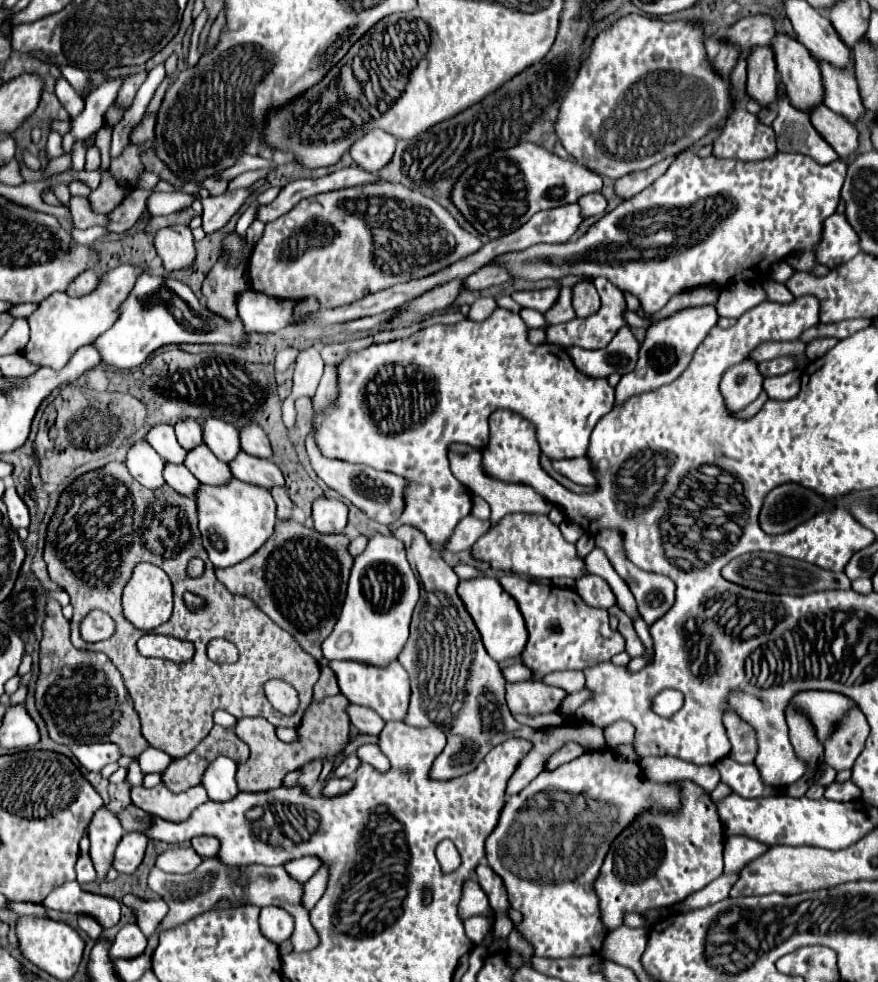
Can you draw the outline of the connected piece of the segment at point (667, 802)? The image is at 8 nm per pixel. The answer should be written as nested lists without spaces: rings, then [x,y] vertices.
[[[608,748],[586,752],[566,762],[564,766],[544,770],[520,794],[508,798],[500,816],[500,826],[496,826],[496,830],[486,840],[486,860],[490,868],[504,880],[510,906],[522,912],[524,920],[522,924],[516,924],[516,928],[520,928],[528,942],[534,946],[536,956],[566,958],[598,954],[602,950],[608,928],[602,922],[600,900],[594,892],[594,880],[612,840],[642,810],[678,810],[678,804],[680,790],[676,782],[650,782],[642,776],[638,764],[616,760]]]

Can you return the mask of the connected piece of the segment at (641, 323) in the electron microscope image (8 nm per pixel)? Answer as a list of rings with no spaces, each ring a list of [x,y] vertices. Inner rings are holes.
[[[626,310],[624,316],[626,316],[626,322],[628,322],[630,328],[648,328],[648,326],[652,326],[652,322],[644,320],[644,316],[634,314],[634,312],[630,312],[630,310]]]

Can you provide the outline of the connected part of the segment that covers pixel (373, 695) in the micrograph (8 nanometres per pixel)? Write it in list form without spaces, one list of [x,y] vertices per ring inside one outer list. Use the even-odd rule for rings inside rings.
[[[334,660],[330,662],[330,668],[334,670],[338,678],[340,692],[352,704],[374,710],[382,720],[398,720],[398,722],[404,720],[408,712],[408,704],[410,704],[410,680],[408,680],[408,672],[400,666],[400,662],[394,662],[388,668],[378,668],[370,664],[352,662],[352,660],[342,660],[342,662]]]

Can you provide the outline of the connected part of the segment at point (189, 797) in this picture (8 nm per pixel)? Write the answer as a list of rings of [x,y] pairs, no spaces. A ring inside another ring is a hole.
[[[158,784],[154,788],[132,788],[132,804],[170,822],[188,820],[190,814],[208,800],[208,792],[202,786],[194,786],[182,794],[170,792],[164,784]]]

